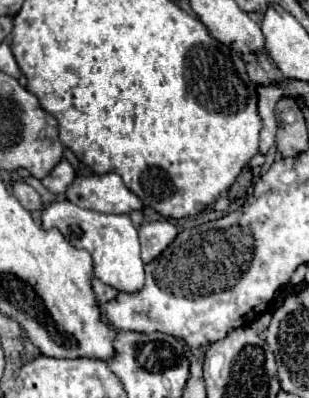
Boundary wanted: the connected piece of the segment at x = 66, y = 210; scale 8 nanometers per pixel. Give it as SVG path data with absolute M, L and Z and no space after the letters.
M63 198L41 210L41 224L43 228L57 228L71 246L87 250L95 262L95 278L121 292L139 292L143 288L143 262L139 256L141 246L129 214L103 214L79 208Z

